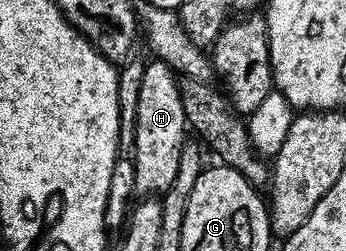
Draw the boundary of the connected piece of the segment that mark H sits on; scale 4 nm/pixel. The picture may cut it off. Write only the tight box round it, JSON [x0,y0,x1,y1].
[132,60,188,195]

